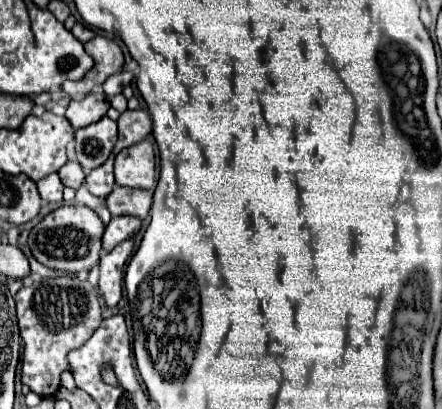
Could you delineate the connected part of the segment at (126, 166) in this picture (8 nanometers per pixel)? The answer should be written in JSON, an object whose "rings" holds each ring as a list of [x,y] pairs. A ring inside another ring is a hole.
{"rings":[[[149,139],[123,149],[115,157],[115,183],[131,189],[155,189],[155,149]]]}

